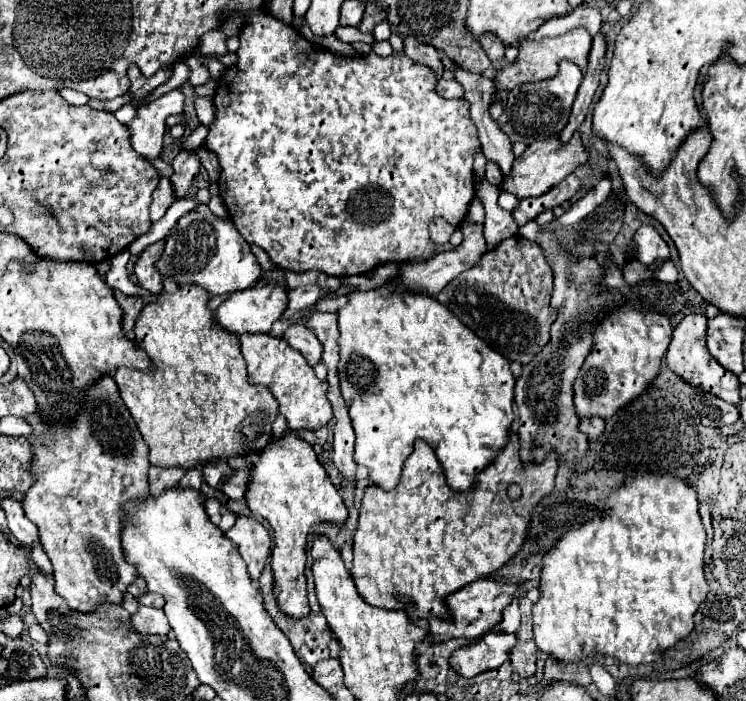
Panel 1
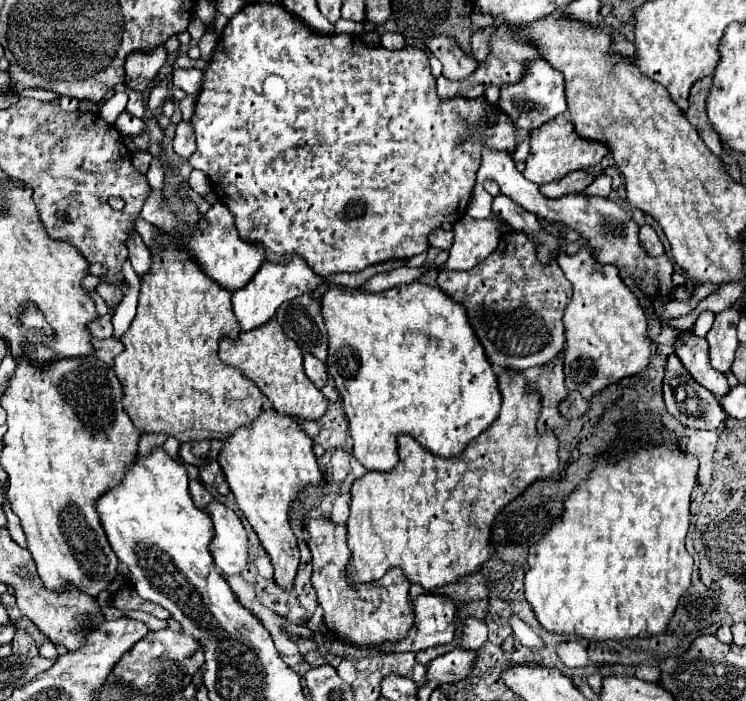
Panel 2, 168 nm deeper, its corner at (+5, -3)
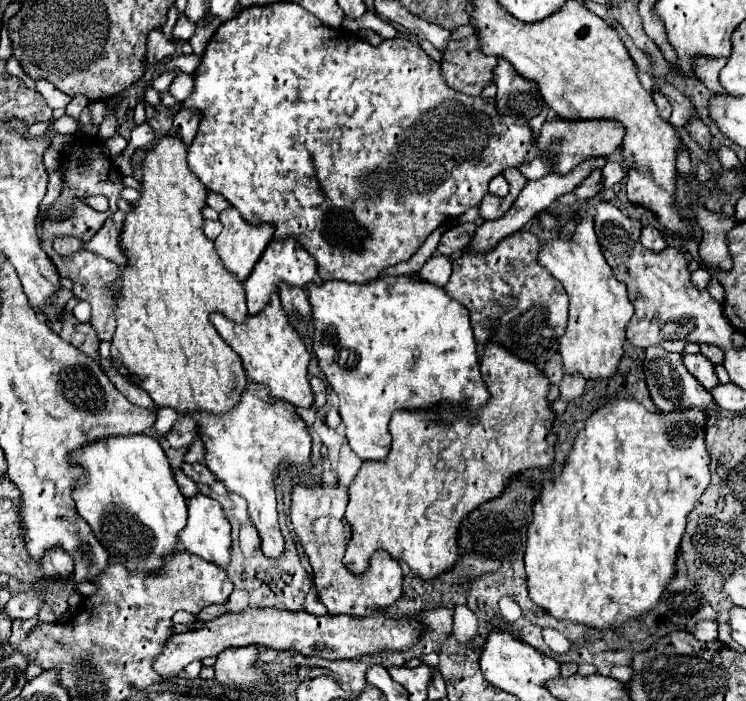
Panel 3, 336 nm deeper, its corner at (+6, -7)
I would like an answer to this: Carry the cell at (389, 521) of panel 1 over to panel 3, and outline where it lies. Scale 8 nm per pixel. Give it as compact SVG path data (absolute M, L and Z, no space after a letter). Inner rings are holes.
M498 344L484 348L482 378L490 390L490 402L478 412L464 412L452 418L448 408L438 412L396 412L390 422L392 448L388 460L364 462L358 476L350 484L350 502L346 520L352 526L352 540L344 554L344 564L356 576L362 576L370 566L374 552L384 550L394 560L408 564L408 568L422 580L430 580L450 572L460 560L458 532L462 520L478 506L498 498L510 480L528 468L548 468L554 462L556 434L552 432L554 412L548 406L548 378L534 366L520 362L510 352L502 352Z

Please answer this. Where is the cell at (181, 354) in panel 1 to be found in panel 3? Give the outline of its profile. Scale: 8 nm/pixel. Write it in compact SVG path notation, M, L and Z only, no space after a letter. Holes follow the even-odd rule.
M166 136L162 138L152 150L148 150L144 162L142 162L142 196L138 200L138 204L134 204L134 210L130 214L126 214L124 220L124 230L122 230L122 248L128 252L128 266L124 268L122 274L122 282L118 284L118 290L122 294L120 302L118 302L118 312L116 312L116 334L112 338L112 358L118 360L120 364L124 364L130 370L130 382L138 388L144 388L150 398L154 400L154 404L158 408L172 408L178 414L196 414L196 412L210 412L214 416L224 416L228 414L232 408L236 408L236 404L242 398L242 392L248 384L246 380L246 372L242 368L242 360L236 356L236 352L218 336L216 328L210 322L210 314L218 312L222 316L226 316L228 320L242 324L248 318L248 310L246 310L246 296L244 296L244 286L240 284L240 280L234 280L234 276L230 276L224 270L224 264L214 248L214 242L210 238L206 238L206 234L202 232L202 206L206 204L206 188L204 184L198 180L198 176L194 176L186 164L186 148L180 144L180 140L176 136Z

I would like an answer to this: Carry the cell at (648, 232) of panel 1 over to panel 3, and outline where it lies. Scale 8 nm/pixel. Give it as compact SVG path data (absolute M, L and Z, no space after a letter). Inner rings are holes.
M646 226L646 228L642 228L642 244L646 246L646 248L650 248L652 252L662 252L664 248L666 248L666 242L664 242L664 238L662 238L662 232L660 230L656 230L654 226Z

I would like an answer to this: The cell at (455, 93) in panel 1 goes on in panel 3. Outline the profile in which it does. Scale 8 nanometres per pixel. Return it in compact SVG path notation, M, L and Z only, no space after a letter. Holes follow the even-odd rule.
M470 36L454 40L450 52L442 54L442 76L450 88L479 96L486 84L494 82L496 64L498 56L484 54L480 50L480 38Z

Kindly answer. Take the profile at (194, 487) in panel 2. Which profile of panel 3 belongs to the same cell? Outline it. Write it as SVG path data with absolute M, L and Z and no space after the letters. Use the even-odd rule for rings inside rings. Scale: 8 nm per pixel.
M174 472L174 478L178 480L178 486L180 486L180 492L184 494L184 498L192 498L198 494L198 486L194 480L190 480L184 472Z

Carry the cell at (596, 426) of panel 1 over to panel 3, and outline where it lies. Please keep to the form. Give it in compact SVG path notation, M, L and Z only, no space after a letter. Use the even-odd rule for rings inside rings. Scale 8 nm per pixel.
M580 374L564 376L564 380L560 382L560 398L570 402L570 400L582 396L584 394L584 384L586 384L586 380Z

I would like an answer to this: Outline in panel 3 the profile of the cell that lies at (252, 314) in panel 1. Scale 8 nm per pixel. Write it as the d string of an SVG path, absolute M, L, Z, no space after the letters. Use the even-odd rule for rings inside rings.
M274 240L274 242L270 242L268 248L264 250L262 258L254 266L250 278L244 282L248 314L254 316L260 310L264 310L268 306L270 298L274 294L278 294L278 286L282 282L288 284L288 286L300 286L300 288L306 288L306 284L310 284L310 282L314 282L314 284L320 284L322 282L322 278L316 272L314 258L304 248L298 248L298 244L294 244L294 240L280 240L280 242Z

